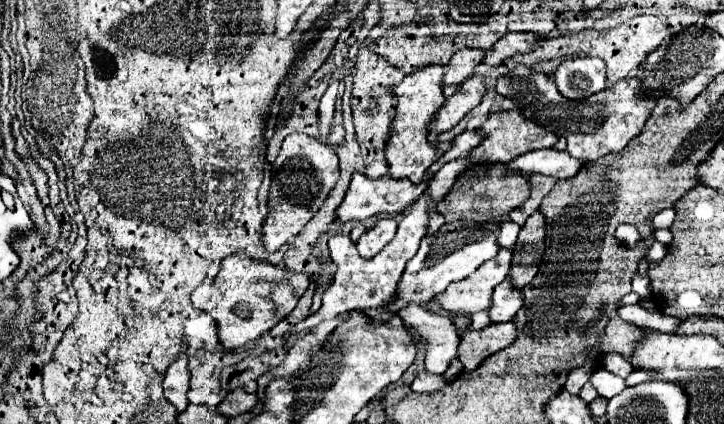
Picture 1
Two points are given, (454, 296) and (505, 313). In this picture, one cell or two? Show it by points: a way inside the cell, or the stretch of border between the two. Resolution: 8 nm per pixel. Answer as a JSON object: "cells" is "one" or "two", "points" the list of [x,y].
{"cells":"two","points":[[488,310],[491,308],[491,301],[494,288],[498,286],[500,282],[509,279]]}

